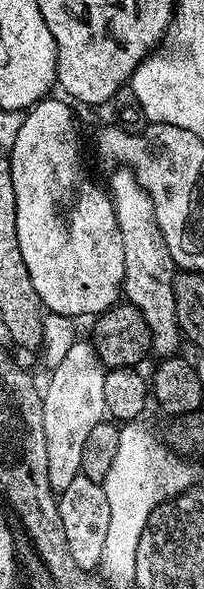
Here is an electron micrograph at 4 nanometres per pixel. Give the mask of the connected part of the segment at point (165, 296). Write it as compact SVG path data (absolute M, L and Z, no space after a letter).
M118 167L110 177L108 192L114 205L116 223L120 227L120 239L124 239L124 279L122 293L125 300L137 307L148 323L152 335L151 350L159 358L173 357L179 352L178 315L176 313L176 295L174 294L174 275L176 266L168 251L168 243L164 243L164 235L156 223L156 211L152 207L152 199L144 187L140 187L140 179L131 169Z

